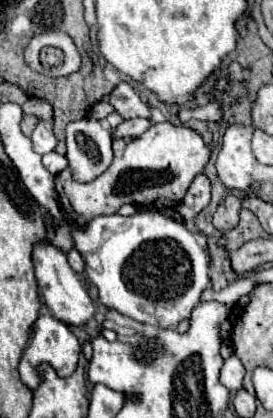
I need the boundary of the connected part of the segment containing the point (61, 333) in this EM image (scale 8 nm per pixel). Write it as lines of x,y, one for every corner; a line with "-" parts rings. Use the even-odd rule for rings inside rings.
41,313
35,327
33,327
33,335
31,335
31,341
23,353
23,359
19,363
19,375
21,375
21,381
31,389
35,391
41,383
41,373
39,373
39,365
47,363
51,365
59,377
69,377
75,369
77,369
77,361
79,361
79,355
81,355
81,345
77,341
77,337
71,333
71,329
55,319
53,315
49,313

